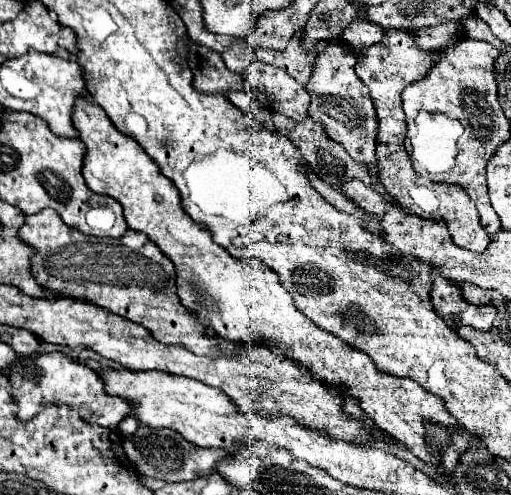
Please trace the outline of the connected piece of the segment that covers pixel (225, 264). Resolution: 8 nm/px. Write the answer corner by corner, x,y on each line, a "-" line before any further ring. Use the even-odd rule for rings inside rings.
79,99
73,111
73,123
79,129
79,139
87,145
87,155
83,159
83,177
87,187
99,195
115,197
123,205
129,227
145,233
153,243
159,245
159,249
163,249
163,253
175,263
177,295
181,303
195,311
203,323
213,327
219,337
239,343
255,343
257,337
267,339
269,349
275,349
305,365
321,381
347,387
347,393
359,399
361,409
383,431
399,439
415,457
423,459
425,463
435,463
437,457
429,453
425,443
423,421
441,423
455,431
451,445
443,449
441,457
447,471
453,471
457,457
461,451
465,451
465,447
481,445
475,435
465,431
459,423
455,423
455,419
451,419
451,415
447,415
439,397
427,393
411,379
379,371
363,351
343,343
335,335
311,323
295,307
275,271
259,263
259,259
237,259
213,243
209,231
183,211
177,187
159,171
155,161
151,161
151,157
135,139
115,129
99,105
91,103
89,99

